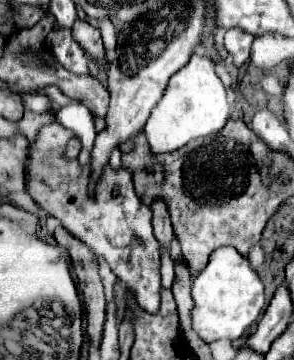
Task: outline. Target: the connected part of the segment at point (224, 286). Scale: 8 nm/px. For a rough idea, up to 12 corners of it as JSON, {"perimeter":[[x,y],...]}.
{"perimeter":[[226,246],[192,282],[192,328],[238,340],[264,308],[250,262]]}

